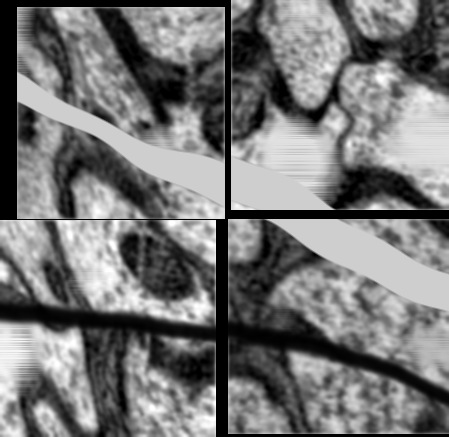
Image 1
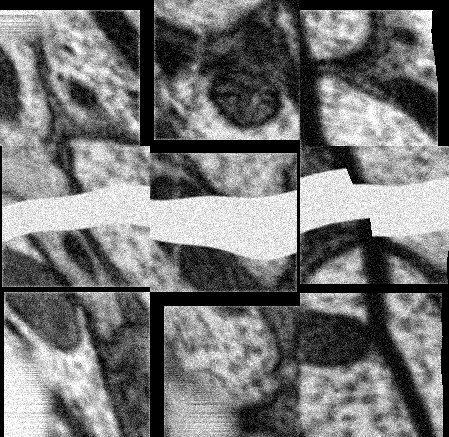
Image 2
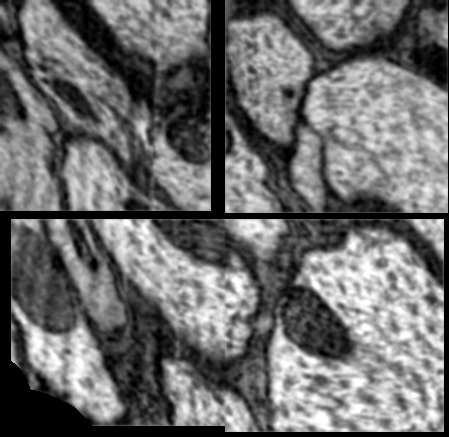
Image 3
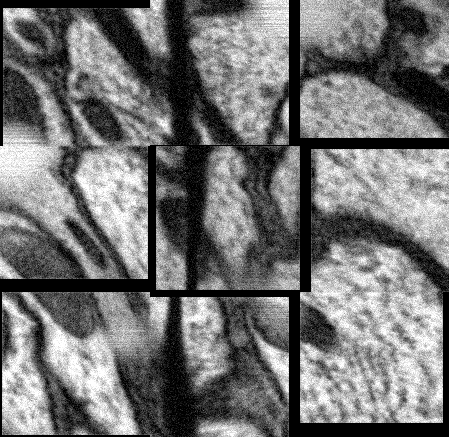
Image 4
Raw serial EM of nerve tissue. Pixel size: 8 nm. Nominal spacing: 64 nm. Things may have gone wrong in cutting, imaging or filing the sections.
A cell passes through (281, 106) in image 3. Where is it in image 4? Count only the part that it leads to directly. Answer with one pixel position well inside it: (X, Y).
(247, 72)

